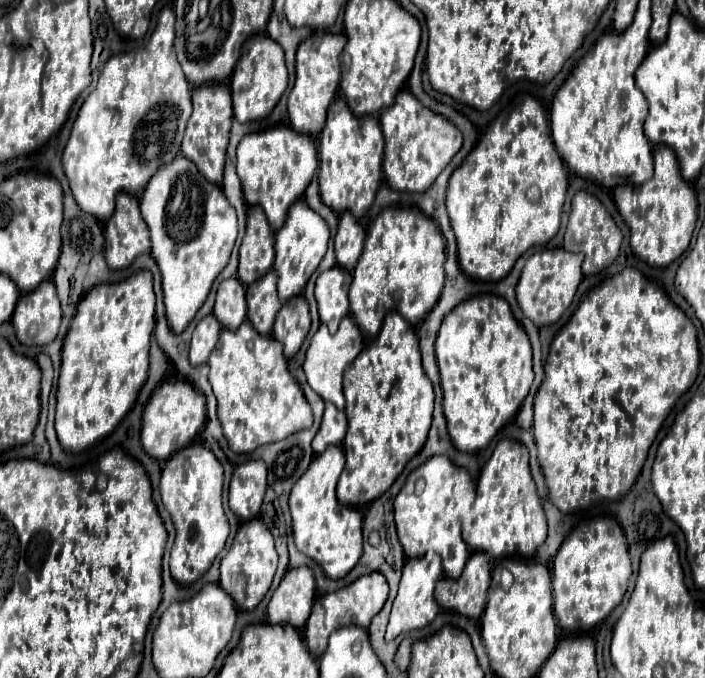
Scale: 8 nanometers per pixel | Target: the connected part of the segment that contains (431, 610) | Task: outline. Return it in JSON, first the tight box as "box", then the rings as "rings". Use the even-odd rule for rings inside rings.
{"box":[384,553,444,641],"rings":[[[426,553],[424,557],[416,557],[416,559],[406,559],[406,567],[402,571],[400,589],[398,589],[396,599],[394,599],[392,615],[390,615],[390,621],[388,621],[388,627],[386,627],[386,635],[384,635],[386,641],[392,641],[392,639],[396,639],[402,633],[408,633],[408,631],[414,631],[414,629],[422,629],[428,623],[432,623],[432,619],[440,611],[440,607],[438,607],[438,603],[436,603],[432,593],[434,593],[436,581],[442,575],[444,575],[442,573],[442,561],[434,553]]]}

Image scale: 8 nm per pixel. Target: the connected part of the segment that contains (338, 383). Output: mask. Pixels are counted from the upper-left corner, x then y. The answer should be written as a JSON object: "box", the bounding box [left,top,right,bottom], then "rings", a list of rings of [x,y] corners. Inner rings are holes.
{"box":[304,317,362,411],"rings":[[[344,317],[338,331],[332,335],[328,327],[322,323],[316,335],[310,341],[310,347],[306,351],[306,361],[304,361],[304,373],[310,383],[310,387],[322,395],[324,401],[334,403],[340,411],[344,409],[344,395],[342,395],[342,373],[344,369],[356,359],[356,355],[362,351],[362,333],[352,321],[352,317]]]}

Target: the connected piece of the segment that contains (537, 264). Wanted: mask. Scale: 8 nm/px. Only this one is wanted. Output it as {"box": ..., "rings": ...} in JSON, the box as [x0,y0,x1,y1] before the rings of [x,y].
{"box":[516,247,582,327],"rings":[[[562,247],[548,249],[548,251],[534,253],[532,257],[528,257],[528,261],[522,269],[520,281],[516,285],[516,297],[518,297],[518,303],[524,311],[524,315],[534,325],[538,325],[538,327],[552,325],[570,307],[580,281],[582,281],[582,255],[570,253]]]}

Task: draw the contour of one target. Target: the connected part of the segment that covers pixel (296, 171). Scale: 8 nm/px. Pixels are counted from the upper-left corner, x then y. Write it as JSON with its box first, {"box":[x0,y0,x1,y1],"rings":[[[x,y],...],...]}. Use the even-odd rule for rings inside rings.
{"box":[238,127,318,231],"rings":[[[272,127],[260,133],[246,135],[238,145],[238,177],[242,179],[242,191],[248,205],[260,205],[266,213],[270,227],[276,231],[286,217],[286,211],[294,199],[302,195],[306,183],[310,183],[318,155],[316,145],[308,135],[294,131],[292,127]]]}

